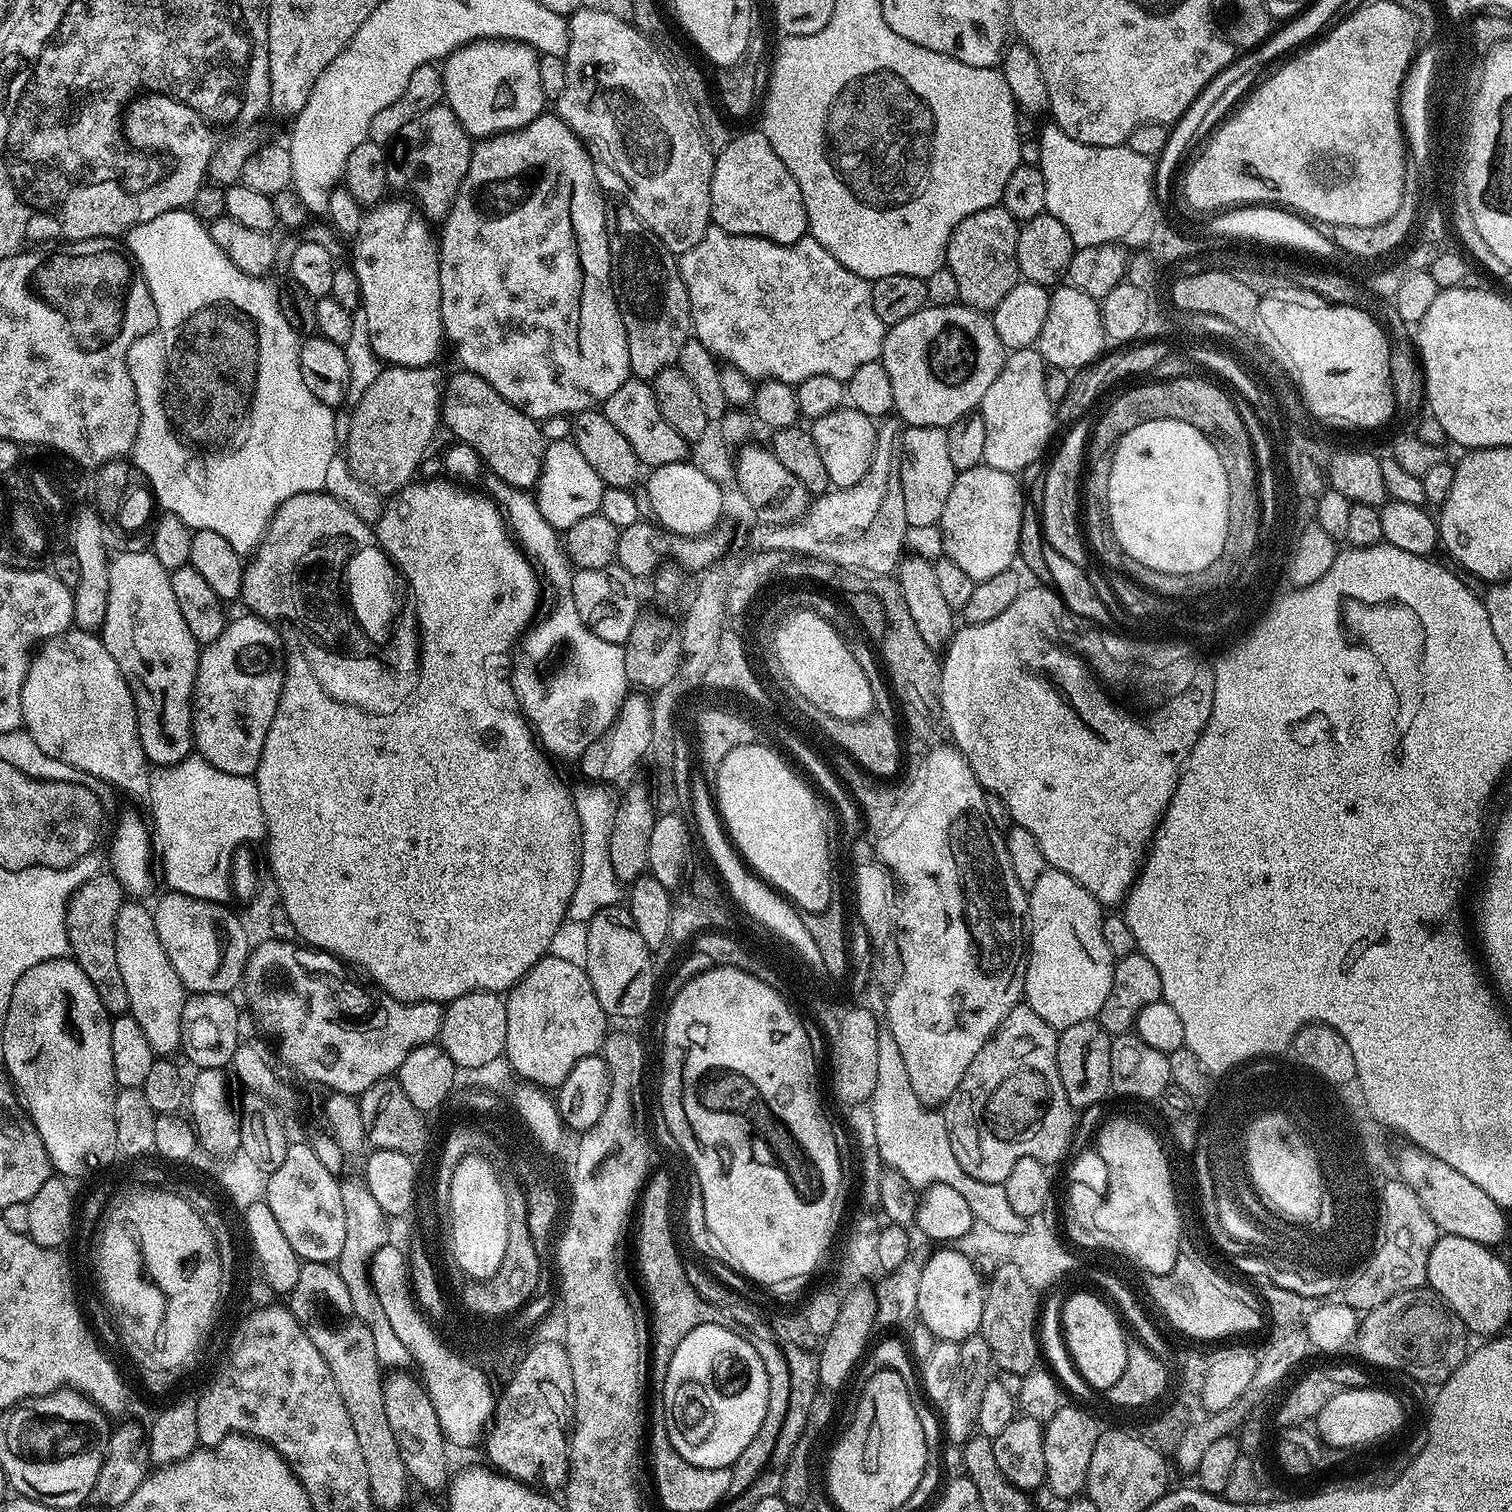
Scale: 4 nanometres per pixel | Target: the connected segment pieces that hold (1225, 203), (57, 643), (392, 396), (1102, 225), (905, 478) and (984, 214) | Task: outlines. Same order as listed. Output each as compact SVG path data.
M1373 4L1366 11L1354 12L1349 16L1348 24L1333 27L1323 38L1317 39L1311 46L1296 54L1301 56L1293 55L1285 59L1279 65L1281 68L1273 76L1266 77L1249 94L1248 101L1209 138L1208 145L1201 150L1200 157L1189 166L1188 173L1184 176L1184 200L1190 207L1197 208L1200 212L1215 213L1217 210L1228 210L1233 206L1283 206L1312 222L1321 220L1363 228L1386 222L1398 210L1403 196L1406 149L1404 131L1398 128L1396 99L1400 76L1406 78L1407 70L1417 54L1414 50L1414 29L1410 27L1407 14L1391 11L1388 4Z
M74 628L54 639L45 640L33 655L20 697L23 727L50 758L74 766L79 773L88 772L130 796L142 798L147 795L151 771L138 738L132 688L125 682L101 637Z
M395 366L381 367L381 372L372 380L372 385L360 396L360 401L356 404L356 409L352 412L352 425L348 428L348 468L365 484L368 488L373 488L376 492L381 492L384 498L391 498L405 488L407 484L413 483L416 471L420 468L420 463L424 460L424 455L428 452L428 447L432 444L432 439L436 436L436 431L442 428L442 397L446 387L445 377L440 377L440 372L436 366L427 368L398 368Z
M1048 122L1048 125L1041 127L1038 132L1038 139L1040 141L1040 162L1039 169L1042 178L1046 182L1046 212L1047 215L1058 218L1058 222L1062 222L1062 226L1066 226L1066 230L1070 234L1073 245L1077 249L1082 247L1098 246L1099 244L1111 244L1113 242L1120 242L1124 235L1139 222L1144 216L1144 211L1148 208L1148 203L1153 203L1154 200L1154 160L1153 157L1143 156L1142 154L1134 154L1134 150L1130 150L1125 145L1118 146L1090 146L1078 142L1074 138L1070 138L1058 127L1054 122Z
M908 426L898 440L900 449L900 481L906 502L906 522L914 526L939 525L942 506L956 481L956 467L950 462L946 447L946 431L934 426Z
M1002 206L978 210L978 214L970 214L970 218L962 218L962 222L958 222L958 226L948 239L944 259L950 274L954 274L960 295L959 303L964 307L975 308L976 311L985 314L991 313L992 309L998 306L998 302L1002 302L1002 298L1006 298L1006 294L1010 294L1010 290L1014 290L1014 286L1021 283L1022 277L1016 253L1020 230L1021 225Z

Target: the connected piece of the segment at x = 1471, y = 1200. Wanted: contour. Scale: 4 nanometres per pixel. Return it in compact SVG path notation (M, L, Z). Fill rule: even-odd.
M1404 1152L1404 1180L1418 1194L1426 1214L1436 1223L1441 1233L1470 1238L1489 1246L1500 1246L1508 1236L1509 1213L1501 1208L1499 1200L1485 1190L1484 1185L1470 1182L1466 1174L1458 1174L1454 1166L1442 1162L1442 1158L1423 1152Z

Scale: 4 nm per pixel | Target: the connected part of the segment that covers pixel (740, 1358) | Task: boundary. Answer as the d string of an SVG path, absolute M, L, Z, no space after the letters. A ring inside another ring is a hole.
M713 1324L698 1326L678 1342L666 1370L662 1395L664 1425L674 1450L694 1466L732 1468L766 1415L766 1366L739 1331Z

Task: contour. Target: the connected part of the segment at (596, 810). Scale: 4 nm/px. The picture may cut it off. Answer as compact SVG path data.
M596 786L593 792L588 792L584 796L584 800L588 804L583 804L583 802L577 803L576 813L578 814L578 822L580 823L580 873L578 874L578 882L574 886L574 894L570 898L570 906L568 907L567 919L571 920L580 920L580 922L586 922L590 918L594 918L594 914L598 914L598 910L603 908L610 908L616 905L619 905L622 900L622 885L620 879L614 874L614 868L610 866L610 830L614 830L614 814L617 809L614 807L614 800L612 804L612 796L608 792L603 792L603 787Z

